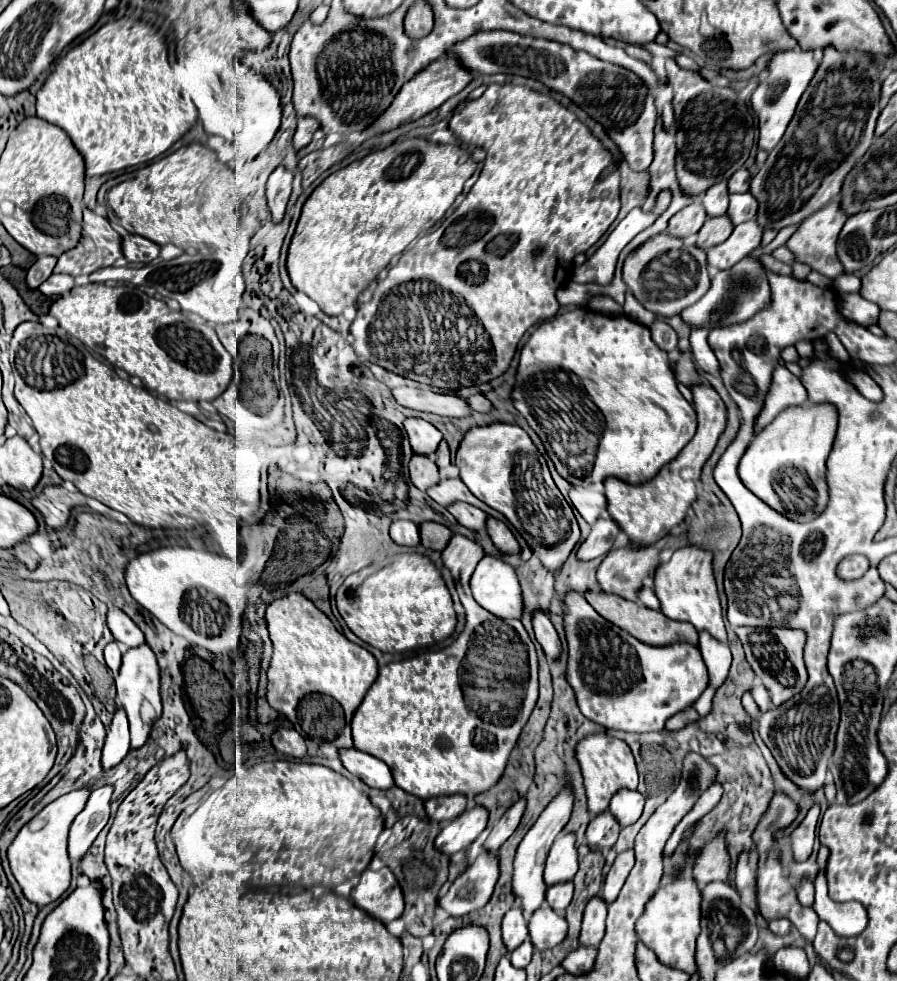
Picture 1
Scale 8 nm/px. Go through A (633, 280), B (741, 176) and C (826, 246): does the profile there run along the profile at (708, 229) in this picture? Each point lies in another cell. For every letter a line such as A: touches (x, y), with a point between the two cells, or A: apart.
A: touches (699, 246)
B: apart
C: apart

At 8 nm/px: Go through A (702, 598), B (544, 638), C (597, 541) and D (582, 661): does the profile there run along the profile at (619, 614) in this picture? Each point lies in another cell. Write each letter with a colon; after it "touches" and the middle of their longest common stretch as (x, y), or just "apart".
A: touches (678, 620)
B: apart
C: apart
D: touches (630, 633)

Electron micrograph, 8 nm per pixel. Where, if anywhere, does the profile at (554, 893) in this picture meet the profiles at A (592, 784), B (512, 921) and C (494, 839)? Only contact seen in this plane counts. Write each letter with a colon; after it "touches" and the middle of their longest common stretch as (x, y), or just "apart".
A: apart
B: apart
C: apart

